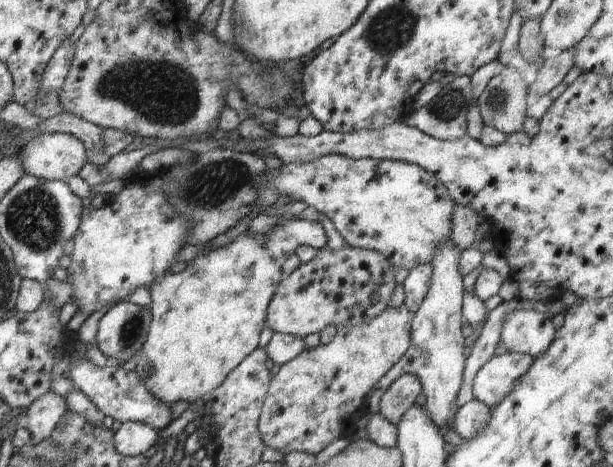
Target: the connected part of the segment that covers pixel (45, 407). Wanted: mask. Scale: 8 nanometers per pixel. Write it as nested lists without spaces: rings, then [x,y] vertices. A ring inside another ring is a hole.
[[[50,390],[37,398],[24,410],[27,416],[26,429],[30,431],[30,444],[40,444],[42,440],[55,434],[61,420],[68,412],[65,398]]]

